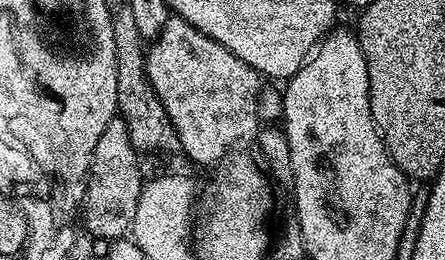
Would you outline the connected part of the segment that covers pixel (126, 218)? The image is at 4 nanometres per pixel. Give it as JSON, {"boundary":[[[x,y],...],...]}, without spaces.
{"boundary":[[[115,116],[96,143],[87,177],[87,233],[93,239],[123,239],[131,231],[144,183],[138,152],[133,148],[124,119]]]}

